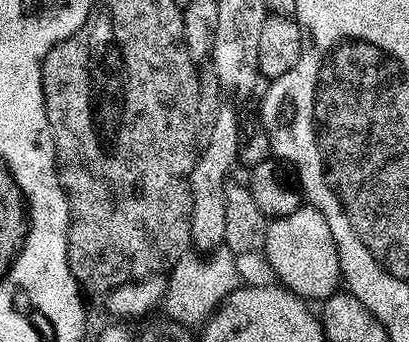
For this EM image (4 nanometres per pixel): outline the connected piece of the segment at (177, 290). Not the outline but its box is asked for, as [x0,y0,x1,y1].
[162,246,238,326]

